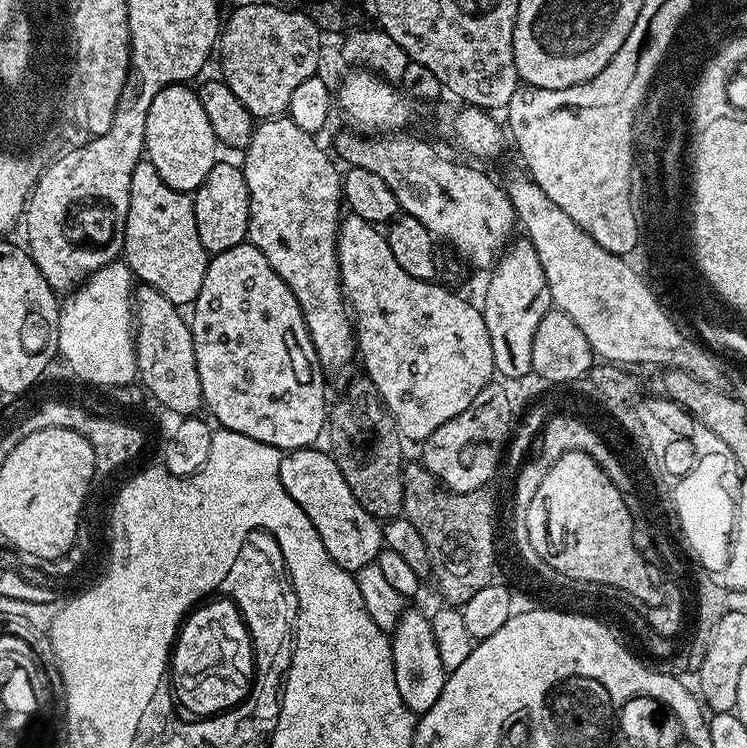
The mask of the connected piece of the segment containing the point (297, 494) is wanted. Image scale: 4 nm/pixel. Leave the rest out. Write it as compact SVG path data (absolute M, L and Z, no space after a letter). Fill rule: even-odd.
M309 446L285 451L280 458L280 481L286 494L302 506L314 530L318 530L318 538L322 538L330 558L347 572L355 574L367 564L375 564L376 557L384 548L384 530L381 521L368 514L354 498L334 457L318 449Z

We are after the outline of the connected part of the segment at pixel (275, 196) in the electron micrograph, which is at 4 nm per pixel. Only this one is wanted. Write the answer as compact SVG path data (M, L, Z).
M288 115L261 120L253 127L248 147L243 149L242 167L250 194L248 240L270 262L274 274L286 282L302 310L306 330L314 350L325 369L340 368L354 360L357 351L354 339L354 321L340 287L340 267L336 253L336 236L342 219L342 172L336 169L337 161L320 149L315 135L302 126L294 126Z

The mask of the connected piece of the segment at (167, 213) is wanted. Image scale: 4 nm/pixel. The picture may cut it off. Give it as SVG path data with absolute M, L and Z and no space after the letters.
M141 159L140 164L134 166L134 174L130 178L130 210L126 214L123 263L128 265L139 283L149 284L154 290L158 290L158 294L166 294L172 304L191 306L198 298L198 290L202 290L202 278L206 278L209 259L210 253L202 246L202 238L198 238L192 196L166 186L166 182L158 178L158 170L154 170L148 159Z

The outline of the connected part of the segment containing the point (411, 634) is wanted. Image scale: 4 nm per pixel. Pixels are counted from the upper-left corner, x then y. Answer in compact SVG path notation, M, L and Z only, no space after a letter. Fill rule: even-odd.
M404 610L400 614L400 620L395 628L390 632L392 641L392 657L394 658L394 678L398 682L398 694L402 702L413 714L423 714L438 702L438 694L442 694L446 671L442 666L442 661L438 654L438 643L434 640L434 634L431 630L431 619L427 615L423 616L420 612L410 612Z

